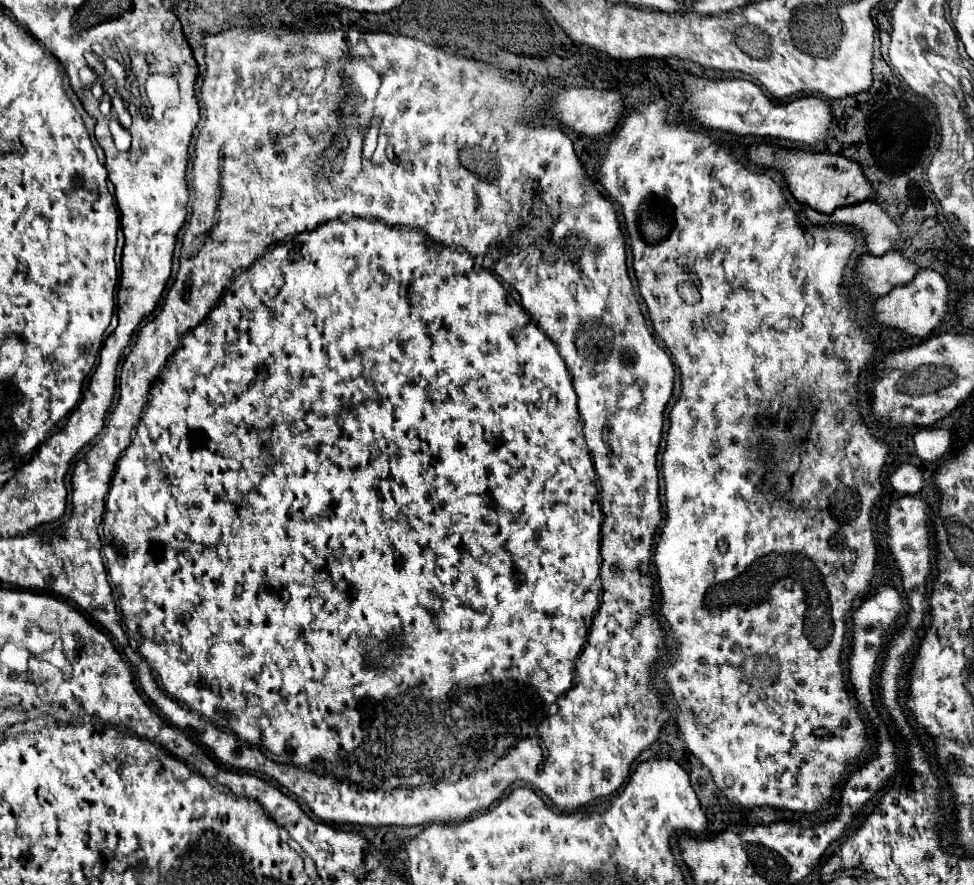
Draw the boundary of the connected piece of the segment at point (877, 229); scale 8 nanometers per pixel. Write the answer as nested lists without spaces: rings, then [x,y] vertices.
[[[874,200],[850,204],[850,208],[836,208],[832,214],[816,212],[810,206],[804,206],[804,212],[814,224],[848,224],[860,228],[866,248],[874,256],[882,256],[896,246],[900,230]]]

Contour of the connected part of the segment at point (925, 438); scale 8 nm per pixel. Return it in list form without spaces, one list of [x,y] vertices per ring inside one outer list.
[[[922,428],[914,434],[917,455],[928,462],[937,462],[950,448],[950,432],[942,428]]]

